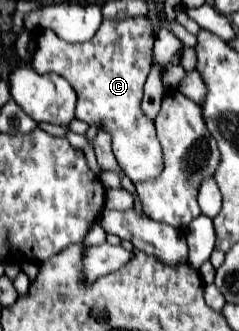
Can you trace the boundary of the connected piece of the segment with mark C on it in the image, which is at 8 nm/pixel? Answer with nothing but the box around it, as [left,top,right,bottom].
[31,16,163,184]

